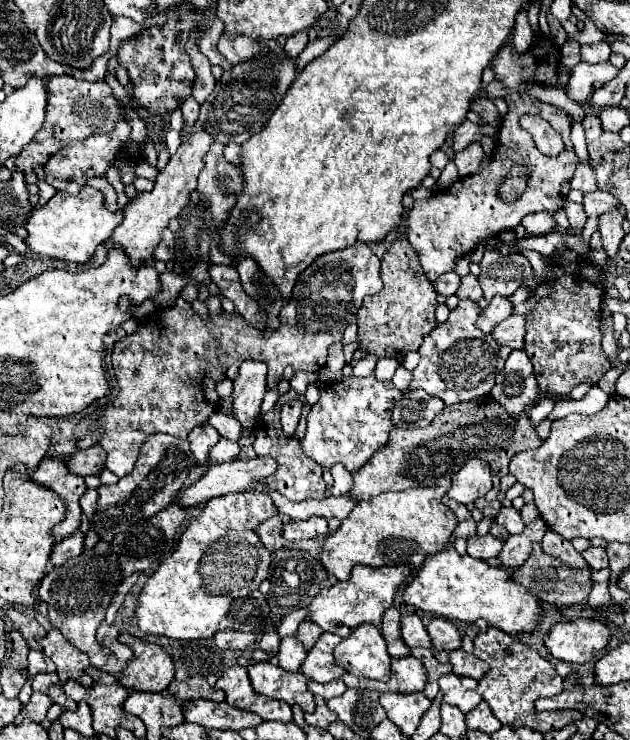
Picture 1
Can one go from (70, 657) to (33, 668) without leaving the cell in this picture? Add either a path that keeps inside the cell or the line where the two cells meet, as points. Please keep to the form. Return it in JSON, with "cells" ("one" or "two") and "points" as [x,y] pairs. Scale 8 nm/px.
{"cells":"two","points":[[41,651],[43,651],[43,653],[56,665],[57,673]]}

